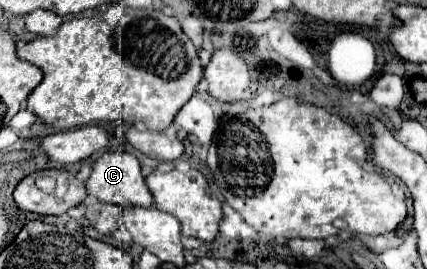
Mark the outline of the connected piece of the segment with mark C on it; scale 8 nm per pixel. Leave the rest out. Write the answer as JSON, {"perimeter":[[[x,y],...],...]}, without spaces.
{"perimeter":[[[107,151],[107,153],[103,153],[93,163],[93,171],[87,179],[87,193],[97,197],[101,203],[103,201],[115,201],[115,205],[119,205],[119,207],[127,207],[127,205],[151,207],[153,205],[153,195],[147,189],[145,177],[141,173],[141,163],[129,151]]]}

